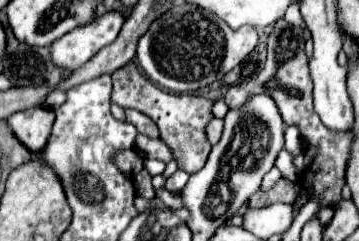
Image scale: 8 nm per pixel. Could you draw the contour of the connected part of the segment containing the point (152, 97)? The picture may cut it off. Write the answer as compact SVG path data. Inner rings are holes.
M126 64L124 68L116 70L112 74L112 82L114 82L112 102L116 102L122 108L140 110L142 114L150 116L156 122L156 126L160 128L160 140L170 148L180 170L194 174L200 168L204 168L210 148L212 148L210 142L206 140L206 134L204 134L206 124L214 118L210 112L212 100L202 98L202 96L192 96L192 94L178 96L174 92L164 92L140 74L140 70L134 64Z

